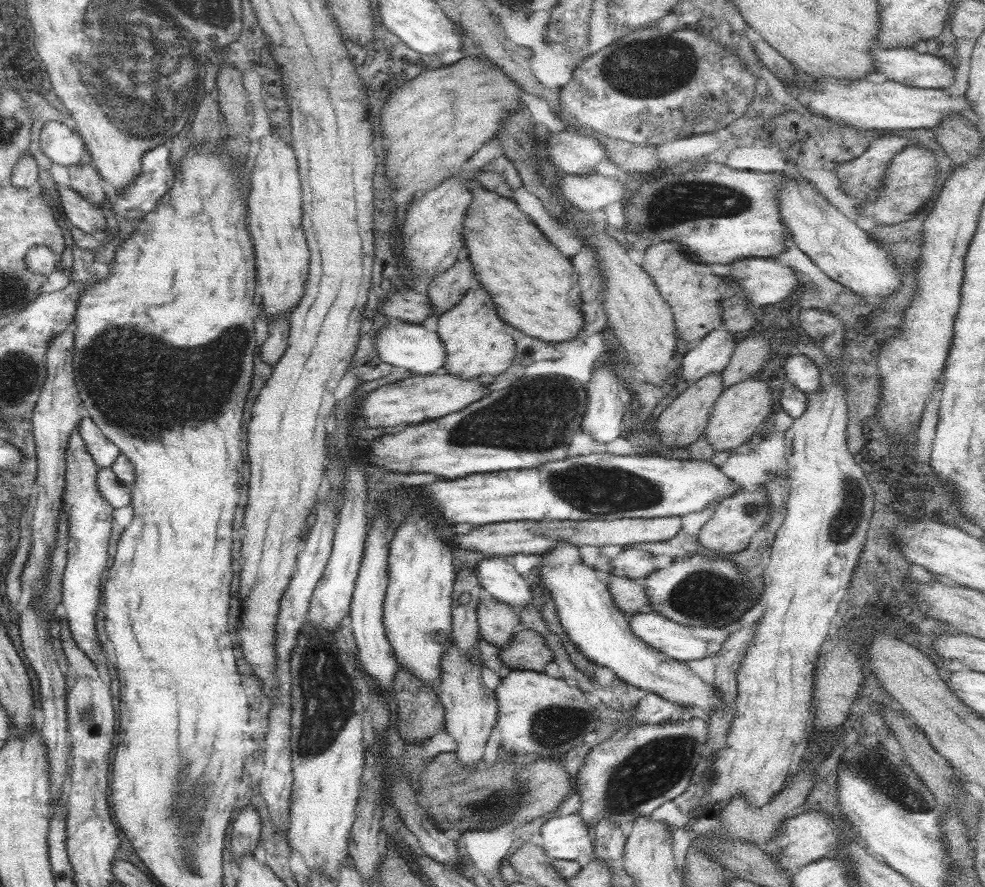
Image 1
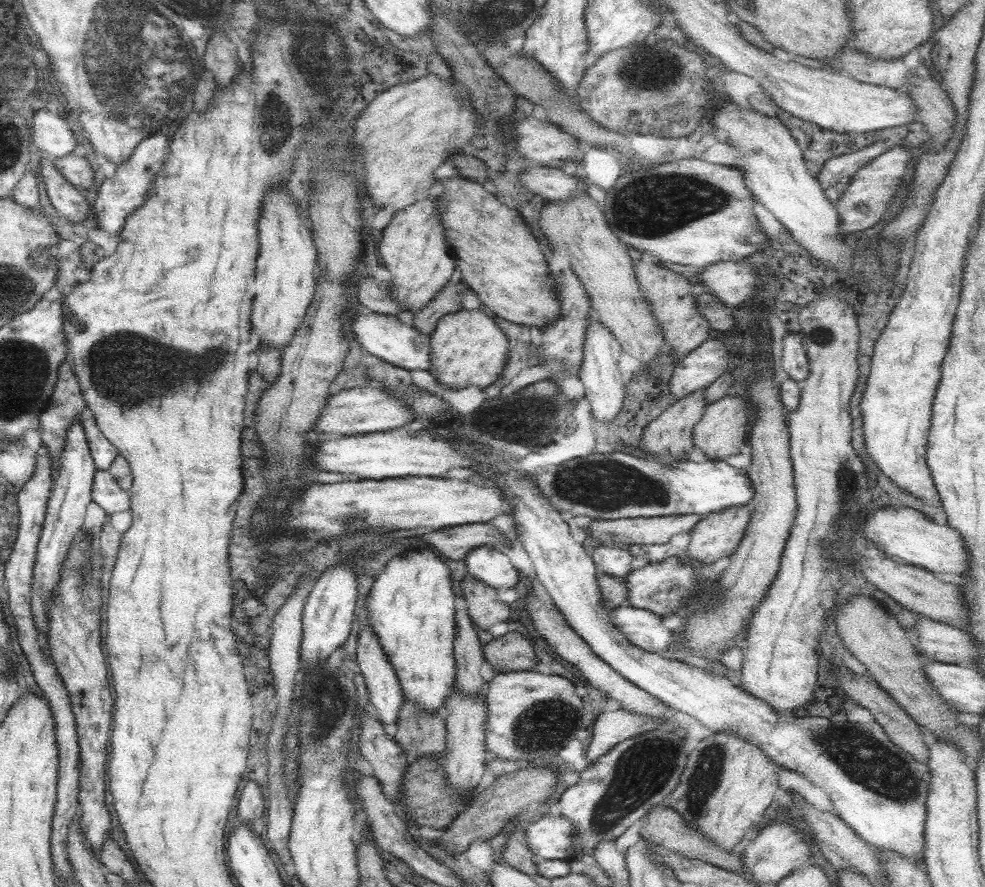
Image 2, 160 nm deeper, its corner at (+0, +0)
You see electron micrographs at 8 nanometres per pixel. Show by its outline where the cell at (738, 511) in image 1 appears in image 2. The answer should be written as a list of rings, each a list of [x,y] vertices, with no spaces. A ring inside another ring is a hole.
[[[745,504],[710,513],[705,519],[700,519],[688,532],[685,556],[700,562],[700,565],[730,556],[743,536],[751,509],[750,504]]]

